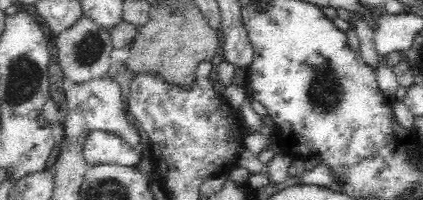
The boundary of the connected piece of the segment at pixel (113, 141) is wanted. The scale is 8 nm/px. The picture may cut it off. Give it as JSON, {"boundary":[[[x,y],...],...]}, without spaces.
{"boundary":[[[88,130],[82,147],[88,168],[100,165],[136,167],[140,163],[140,156],[112,132]]]}

